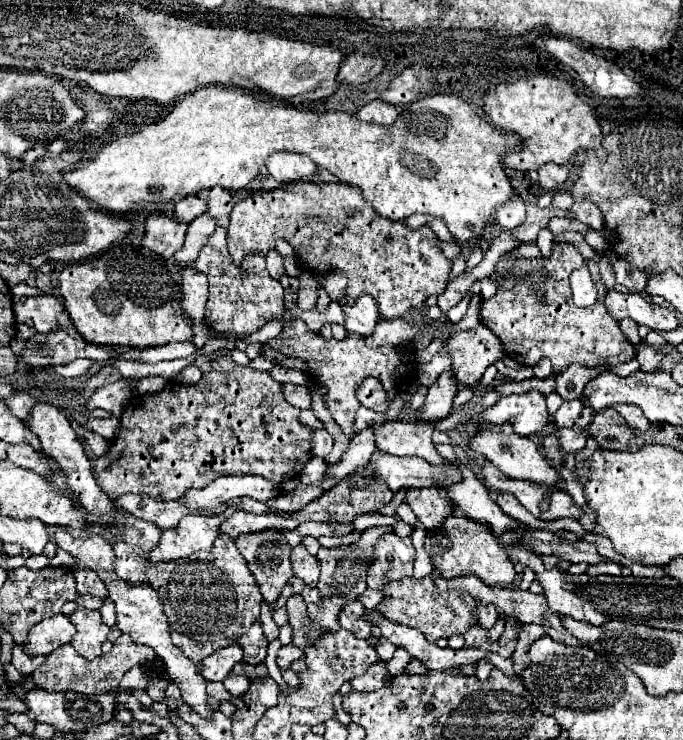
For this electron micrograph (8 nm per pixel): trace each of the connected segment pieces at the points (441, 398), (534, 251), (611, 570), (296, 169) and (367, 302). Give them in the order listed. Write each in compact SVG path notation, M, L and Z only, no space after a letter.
M451 368L443 372L443 376L437 378L437 382L429 388L425 402L417 410L421 420L419 422L431 422L431 420L441 420L451 412L451 402L453 396L457 394L455 390L455 378L451 378Z
M523 244L523 246L515 248L515 250L511 250L509 256L511 256L511 258L519 258L519 256L521 256L521 258L535 258L535 256L539 256L539 248L537 248L535 244L531 244L531 246Z
M601 562L596 565L591 565L586 574L589 576L598 575L610 575L610 576L621 576L621 566L613 562Z
M275 152L267 160L267 170L275 180L309 180L317 166L305 154L291 154L291 152Z
M345 296L339 298L339 304L345 310L345 328L349 334L361 334L371 336L375 332L375 326L379 322L379 304L373 296L361 296L355 306L345 306Z

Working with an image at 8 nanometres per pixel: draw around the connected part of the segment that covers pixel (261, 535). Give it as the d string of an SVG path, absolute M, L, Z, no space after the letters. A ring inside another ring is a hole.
M269 528L269 530L263 530L263 532L253 532L253 534L239 534L235 544L237 544L239 552L245 556L247 564L249 564L249 570L251 570L251 574L255 576L255 580L257 580L257 584L261 588L263 600L267 602L267 606L271 610L275 610L275 604L277 604L277 598L279 598L283 586L293 576L291 560L289 560L291 546L281 536L281 532L275 530L275 528Z

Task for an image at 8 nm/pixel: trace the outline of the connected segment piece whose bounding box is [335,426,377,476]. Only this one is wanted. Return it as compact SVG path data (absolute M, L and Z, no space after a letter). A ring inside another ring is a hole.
M367 426L351 440L349 450L343 454L339 464L335 464L335 468L339 468L339 476L343 476L343 472L353 472L355 468L361 468L363 464L367 464L367 460L375 450L377 450L375 434L373 434L373 428Z

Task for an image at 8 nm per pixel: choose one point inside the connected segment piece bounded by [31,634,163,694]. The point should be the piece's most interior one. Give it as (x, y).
(64, 670)

